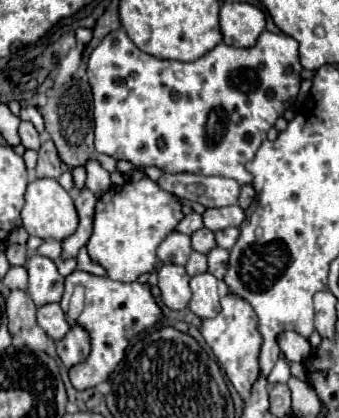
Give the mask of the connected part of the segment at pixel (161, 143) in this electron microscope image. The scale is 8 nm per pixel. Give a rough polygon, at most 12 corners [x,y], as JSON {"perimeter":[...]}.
{"perimeter":[[263,31],[193,63],[91,53],[95,151],[231,177],[301,87]]}

